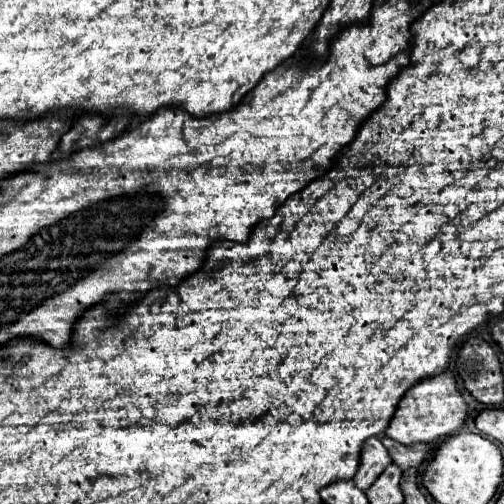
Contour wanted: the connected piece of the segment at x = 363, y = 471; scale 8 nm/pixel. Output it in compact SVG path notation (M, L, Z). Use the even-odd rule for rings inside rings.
M370 437L364 445L362 445L362 455L360 455L360 467L358 473L354 475L354 485L362 491L366 491L382 473L382 469L386 469L386 465L390 465L390 455L386 453L386 447L380 443L378 437Z

